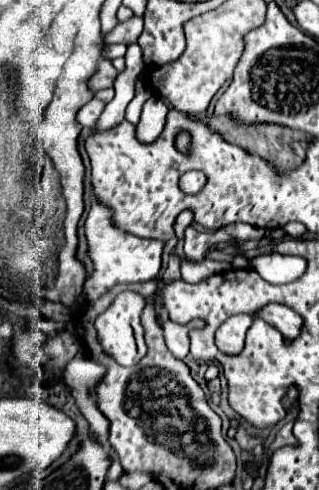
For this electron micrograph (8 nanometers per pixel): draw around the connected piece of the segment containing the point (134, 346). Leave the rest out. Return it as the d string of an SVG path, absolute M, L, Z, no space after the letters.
M122 292L116 296L116 300L110 304L108 310L104 310L96 318L96 330L98 330L98 342L102 350L112 356L120 366L136 366L140 358L144 356L144 330L140 324L140 314L144 308L144 298L136 292Z

